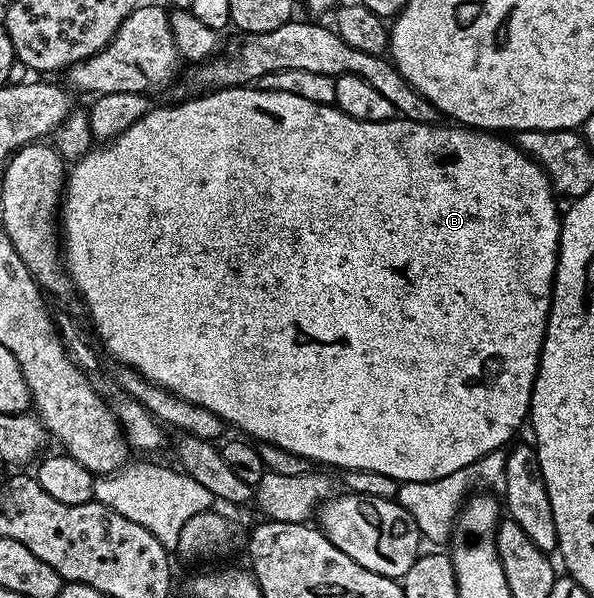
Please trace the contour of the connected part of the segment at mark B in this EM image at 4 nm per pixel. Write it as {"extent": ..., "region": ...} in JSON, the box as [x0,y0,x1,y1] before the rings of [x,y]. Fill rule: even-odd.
{"extent":[61,85,560,483],"region":[[[244,85],[244,86],[241,86],[241,87],[225,87],[225,88],[222,88],[222,89],[215,89],[215,90],[212,90],[212,91],[211,91],[211,92],[210,92],[210,93],[203,93],[203,96],[201,96],[201,97],[200,97],[200,99],[187,99],[187,100],[185,100],[185,101],[184,101],[184,103],[179,103],[179,104],[177,104],[177,105],[176,105],[176,107],[157,107],[157,105],[155,105],[155,106],[152,106],[152,107],[151,107],[151,108],[150,108],[150,110],[149,110],[149,111],[148,111],[148,113],[147,113],[147,114],[146,114],[146,115],[144,115],[144,116],[143,116],[143,118],[142,118],[142,119],[139,119],[139,120],[137,120],[137,121],[136,121],[136,123],[135,123],[135,124],[133,124],[133,125],[131,125],[131,126],[129,126],[129,127],[128,127],[128,128],[127,128],[127,129],[125,129],[125,131],[124,131],[124,132],[123,132],[123,133],[121,133],[121,134],[120,134],[120,135],[119,135],[119,136],[117,136],[117,137],[116,137],[116,138],[115,138],[115,139],[114,139],[114,140],[113,140],[113,141],[107,141],[107,142],[104,142],[104,143],[103,143],[103,144],[102,144],[102,145],[95,145],[95,146],[92,146],[92,147],[91,147],[91,149],[90,149],[90,151],[89,151],[89,152],[88,152],[88,153],[87,153],[87,154],[85,154],[85,155],[83,155],[83,156],[81,156],[81,157],[80,157],[80,158],[79,158],[79,159],[78,159],[78,160],[77,160],[77,162],[76,162],[76,163],[75,163],[75,164],[74,164],[74,166],[72,166],[72,167],[71,167],[71,168],[70,168],[70,171],[69,171],[69,174],[68,174],[68,175],[67,175],[67,176],[66,176],[66,179],[65,179],[65,190],[64,190],[64,192],[63,192],[63,198],[62,198],[62,200],[61,200],[61,251],[62,251],[62,254],[63,254],[63,255],[64,255],[64,256],[65,256],[65,270],[66,270],[66,272],[67,272],[67,274],[68,274],[68,276],[69,276],[69,278],[70,278],[70,280],[71,280],[71,285],[72,285],[72,288],[74,288],[74,290],[75,290],[75,291],[76,291],[76,292],[77,292],[77,295],[78,295],[78,291],[79,291],[79,295],[80,295],[80,297],[81,297],[81,298],[83,298],[83,303],[84,303],[84,305],[85,305],[85,306],[87,306],[87,315],[88,315],[88,317],[89,317],[89,318],[91,318],[91,323],[92,323],[92,325],[93,325],[93,326],[95,326],[95,331],[96,331],[96,333],[97,333],[97,334],[99,334],[99,339],[100,339],[100,341],[101,341],[101,342],[103,342],[103,347],[104,347],[104,349],[105,349],[105,350],[107,350],[107,351],[108,351],[108,353],[109,353],[109,354],[111,354],[111,355],[112,355],[112,357],[113,357],[113,358],[115,358],[115,360],[114,360],[114,362],[115,362],[115,363],[116,363],[116,364],[119,364],[119,365],[122,365],[122,366],[125,366],[125,367],[132,367],[132,369],[133,369],[133,370],[134,370],[134,371],[138,371],[138,372],[139,372],[139,374],[141,374],[141,375],[144,375],[144,377],[145,377],[145,378],[147,378],[147,379],[151,379],[151,380],[152,380],[152,382],[154,382],[154,383],[156,383],[156,384],[157,384],[157,385],[161,385],[161,386],[162,386],[162,387],[164,387],[164,388],[165,388],[165,389],[166,389],[166,390],[167,390],[167,391],[175,391],[175,392],[177,392],[177,394],[179,394],[179,395],[180,395],[180,396],[181,396],[181,397],[185,397],[185,401],[193,401],[193,402],[194,402],[194,403],[196,403],[196,404],[197,404],[197,405],[201,405],[201,406],[202,406],[202,407],[204,407],[204,408],[205,408],[205,409],[209,409],[209,410],[210,410],[210,411],[212,411],[212,412],[213,412],[213,413],[217,413],[217,417],[221,417],[221,418],[222,418],[222,419],[223,419],[223,421],[224,421],[224,424],[227,424],[227,425],[230,425],[230,426],[231,426],[231,423],[232,423],[232,425],[233,425],[233,426],[235,426],[235,427],[240,427],[240,429],[241,429],[241,430],[243,430],[243,431],[244,431],[244,432],[243,432],[243,431],[240,431],[240,432],[242,432],[242,434],[243,434],[243,435],[244,435],[244,436],[247,436],[247,437],[250,437],[250,438],[251,438],[251,439],[252,439],[252,440],[255,440],[255,439],[260,439],[260,441],[259,441],[259,440],[255,440],[255,441],[258,441],[258,442],[259,442],[259,443],[260,443],[260,444],[263,444],[263,443],[272,443],[272,445],[273,445],[273,446],[275,446],[275,447],[280,447],[280,449],[281,449],[281,450],[283,450],[283,451],[288,451],[288,453],[289,453],[289,454],[291,454],[291,455],[300,455],[300,457],[301,457],[301,458],[303,458],[303,459],[312,459],[312,461],[313,461],[313,462],[315,462],[315,463],[328,463],[328,465],[329,465],[329,466],[331,466],[331,467],[348,467],[348,469],[349,469],[349,470],[351,470],[351,471],[372,471],[372,473],[373,473],[373,474],[375,474],[375,475],[384,475],[384,477],[385,477],[385,478],[387,478],[387,479],[395,479],[395,480],[394,480],[394,481],[398,481],[398,482],[399,482],[399,483],[420,483],[420,482],[421,482],[421,481],[433,481],[433,480],[434,480],[434,479],[440,479],[440,478],[441,478],[441,477],[449,477],[449,473],[457,473],[457,469],[465,469],[465,468],[466,468],[466,467],[468,467],[468,465],[470,465],[470,463],[475,463],[475,462],[476,462],[476,461],[478,461],[478,460],[479,460],[479,459],[480,459],[480,458],[481,458],[481,457],[485,457],[485,456],[486,456],[486,455],[487,455],[487,454],[488,454],[488,453],[490,453],[490,452],[491,452],[491,451],[497,451],[497,450],[500,450],[500,449],[503,449],[503,448],[506,448],[506,447],[507,447],[507,446],[508,446],[508,445],[507,445],[507,444],[506,444],[506,443],[507,443],[507,442],[509,442],[509,441],[510,441],[510,439],[511,439],[511,438],[513,438],[513,437],[514,437],[514,435],[515,435],[515,430],[517,430],[517,429],[518,429],[518,427],[519,427],[519,426],[521,426],[521,425],[522,425],[522,423],[523,423],[523,426],[524,426],[524,423],[525,423],[525,420],[526,420],[526,419],[527,419],[527,418],[528,418],[528,415],[529,415],[529,412],[530,412],[530,409],[531,409],[531,394],[532,394],[532,393],[533,393],[533,385],[534,385],[534,384],[535,384],[535,374],[536,374],[536,373],[537,373],[537,369],[538,369],[538,368],[539,368],[539,354],[540,354],[540,353],[541,353],[541,349],[542,349],[542,348],[543,348],[543,334],[545,334],[545,333],[546,333],[546,331],[547,331],[547,314],[549,314],[549,312],[551,312],[551,288],[552,288],[552,287],[554,287],[554,286],[555,286],[555,266],[556,266],[556,265],[557,265],[557,261],[558,261],[558,260],[559,260],[559,224],[560,224],[560,220],[559,220],[559,219],[558,219],[558,218],[557,218],[557,211],[556,211],[556,215],[555,215],[555,202],[557,202],[557,199],[556,199],[556,196],[555,196],[555,195],[554,195],[554,194],[553,194],[553,192],[552,192],[552,190],[551,190],[551,182],[549,182],[549,180],[547,180],[547,174],[545,174],[545,173],[544,173],[544,172],[543,172],[543,170],[541,170],[541,168],[539,168],[539,165],[538,165],[538,163],[536,163],[536,162],[535,162],[535,160],[534,160],[534,159],[532,159],[532,158],[531,158],[531,156],[530,156],[530,155],[526,155],[526,153],[525,153],[525,152],[524,152],[524,151],[523,151],[523,150],[522,150],[522,149],[520,149],[520,147],[517,147],[517,146],[515,146],[515,144],[514,144],[514,142],[512,142],[512,140],[511,140],[511,139],[510,139],[510,138],[507,138],[507,137],[500,137],[500,136],[499,136],[499,135],[498,135],[498,134],[495,134],[495,133],[488,133],[488,132],[486,132],[486,131],[480,131],[480,130],[478,130],[478,129],[472,129],[472,128],[470,128],[470,127],[464,127],[464,126],[462,126],[462,125],[447,125],[447,126],[451,126],[451,127],[443,127],[443,126],[444,126],[444,125],[440,125],[440,124],[439,124],[439,123],[418,123],[418,122],[417,122],[417,121],[409,121],[409,120],[408,120],[408,119],[405,119],[405,118],[402,118],[402,117],[396,117],[396,118],[394,118],[394,119],[390,119],[390,120],[389,120],[389,121],[381,121],[381,122],[380,122],[380,123],[378,123],[378,122],[377,122],[377,121],[357,121],[357,120],[356,120],[356,119],[354,119],[354,118],[353,118],[353,117],[349,117],[349,116],[348,116],[348,115],[346,115],[346,113],[344,113],[344,112],[343,112],[343,111],[341,111],[341,110],[339,110],[339,108],[338,108],[338,107],[336,107],[336,106],[334,106],[334,105],[328,105],[328,104],[326,104],[326,103],[314,103],[314,102],[313,102],[313,101],[305,101],[305,97],[297,97],[297,96],[296,96],[296,95],[294,95],[294,94],[293,94],[293,93],[277,93],[277,92],[276,92],[276,91],[262,91],[262,90],[261,90],[261,89],[260,89],[260,88],[259,88],[259,86],[258,86],[258,85]]]}

